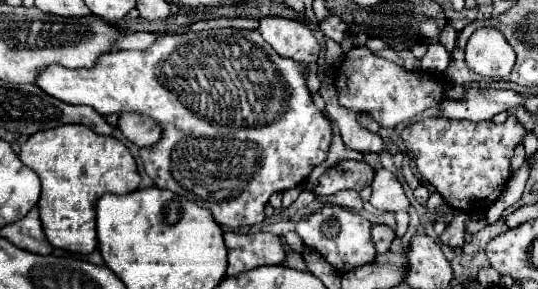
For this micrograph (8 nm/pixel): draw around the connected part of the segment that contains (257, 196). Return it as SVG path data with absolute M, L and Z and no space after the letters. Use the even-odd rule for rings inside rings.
M211 29L211 31L185 31L185 33L179 33L179 35L165 35L165 37L157 39L145 51L119 51L119 49L113 49L109 53L99 55L99 59L95 61L93 67L67 69L63 65L49 65L49 67L37 71L35 85L39 89L43 89L45 93L49 93L51 97L55 97L59 101L65 101L69 105L89 105L99 115L135 111L135 113L145 113L145 115L153 117L155 121L159 121L159 125L162 128L161 139L153 147L141 148L139 151L141 161L145 165L145 173L155 181L157 187L169 189L173 193L179 193L179 195L191 199L193 203L213 211L213 217L215 217L215 221L219 225L223 225L223 227L243 227L243 225L261 223L265 219L263 209L265 209L269 197L275 191L285 191L285 189L301 185L309 177L313 167L317 167L319 161L327 157L329 143L331 143L331 125L329 125L329 119L323 115L323 111L319 111L313 105L311 93L307 89L307 83L305 83L303 69L305 69L303 63L293 63L293 61L287 61L285 57L277 55L273 51L273 47L263 41L259 31Z

